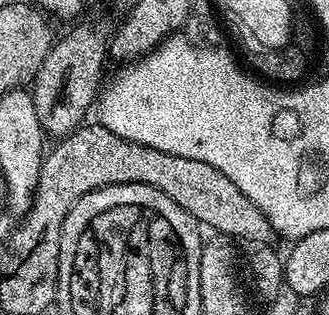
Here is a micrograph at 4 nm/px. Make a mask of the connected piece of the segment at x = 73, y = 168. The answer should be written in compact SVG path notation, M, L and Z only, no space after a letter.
M91 122L79 125L69 136L63 137L51 153L50 151L43 159L37 190L34 192L34 202L26 219L30 224L40 224L40 206L52 206L52 218L54 214L60 218L62 214L68 214L66 208L72 208L86 193L92 193L97 189L106 188L108 185L140 184L152 185L154 189L168 194L177 205L190 214L199 222L218 231L219 235L246 242L254 242L256 246L264 246L274 236L271 223L264 217L258 206L230 178L221 174L214 166L206 162L199 162L192 158L181 158L180 155L165 154L163 151L154 150L151 147L140 146L138 143L128 142L116 134L112 134L107 127L100 122Z

